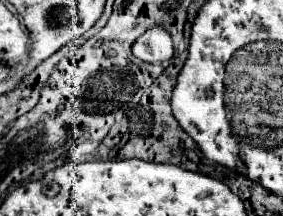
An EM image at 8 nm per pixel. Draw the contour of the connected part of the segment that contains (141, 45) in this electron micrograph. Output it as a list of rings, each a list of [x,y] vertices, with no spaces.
[[[153,26],[149,28],[135,44],[133,44],[133,54],[143,60],[143,62],[151,62],[151,64],[159,64],[159,62],[167,62],[173,56],[173,40],[169,36],[167,30],[163,30],[161,26]]]

